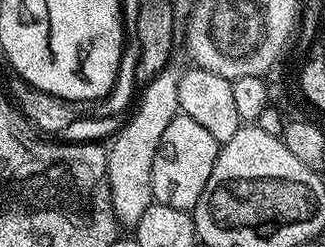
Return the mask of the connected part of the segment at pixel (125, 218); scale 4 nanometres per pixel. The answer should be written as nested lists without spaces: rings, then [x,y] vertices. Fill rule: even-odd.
[[[167,65],[162,71],[153,76],[155,78],[147,85],[141,88],[140,95],[142,99],[137,104],[138,112],[126,123],[126,128],[114,139],[114,144],[109,144],[106,157],[106,177],[108,180],[108,191],[112,196],[114,204],[114,218],[118,220],[123,228],[133,229],[137,227],[140,217],[144,217],[144,209],[148,209],[154,202],[152,193],[152,161],[156,157],[156,149],[160,145],[160,137],[164,137],[164,129],[168,129],[168,121],[172,121],[178,114],[178,86],[183,72],[174,68],[174,65]]]

